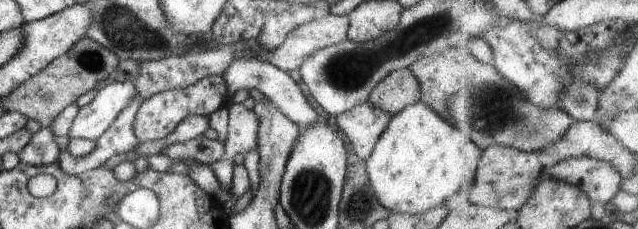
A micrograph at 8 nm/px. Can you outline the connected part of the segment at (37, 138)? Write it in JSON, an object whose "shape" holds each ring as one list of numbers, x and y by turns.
{"shape":[[50,127,41,128,30,137,27,145,24,145,18,155,18,160,28,166,50,165,58,163,58,145,54,143,54,135]]}

